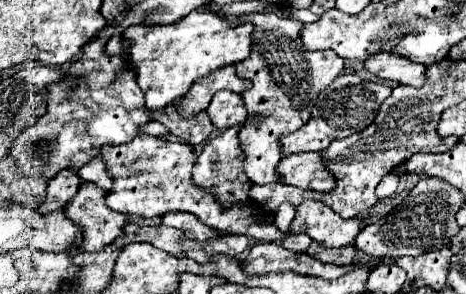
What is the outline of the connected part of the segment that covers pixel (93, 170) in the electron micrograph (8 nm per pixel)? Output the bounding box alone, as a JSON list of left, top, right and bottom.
[77,155,113,191]

